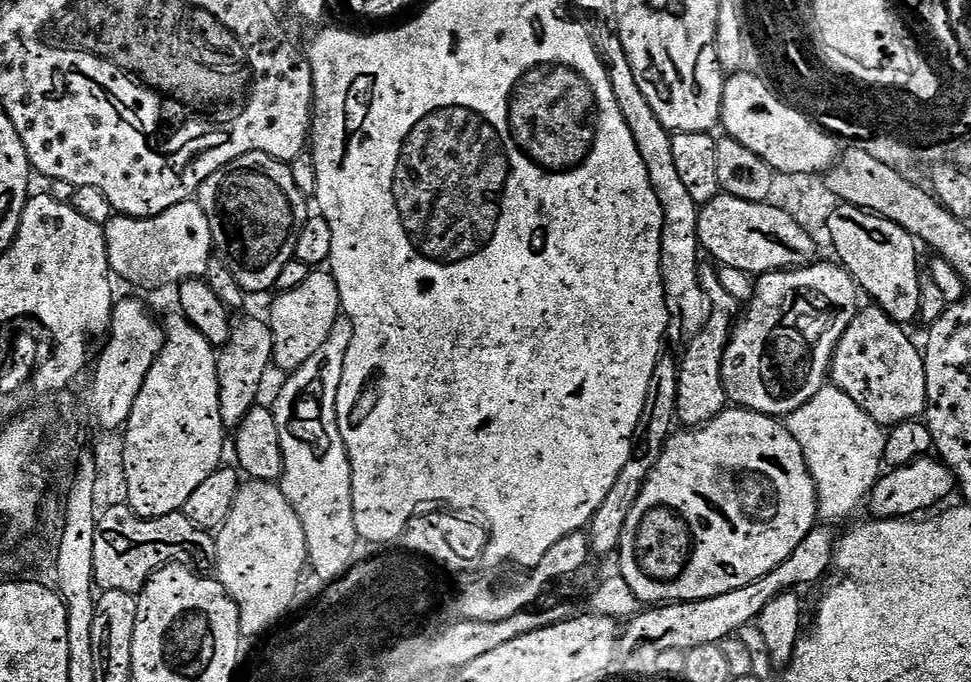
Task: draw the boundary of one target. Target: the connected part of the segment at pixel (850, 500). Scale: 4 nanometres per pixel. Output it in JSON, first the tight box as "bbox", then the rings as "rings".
{"bbox":[786,386,886,520],"rings":[[[825,386],[805,401],[788,413],[786,426],[802,446],[802,454],[816,481],[819,515],[823,519],[825,516],[828,520],[844,520],[855,510],[859,500],[860,503],[867,501],[882,475],[886,432],[835,386]]]}

